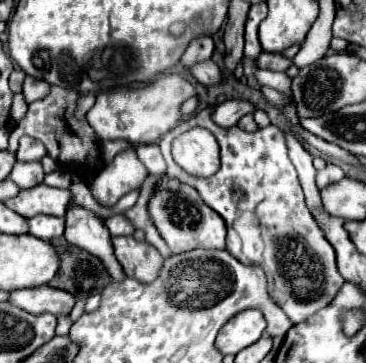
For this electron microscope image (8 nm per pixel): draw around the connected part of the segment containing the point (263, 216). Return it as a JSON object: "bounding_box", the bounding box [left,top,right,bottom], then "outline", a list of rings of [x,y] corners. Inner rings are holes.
{"bounding_box":[159,107,345,323],"outline":[[[211,107],[199,111],[189,121],[179,123],[173,131],[169,131],[159,141],[159,147],[167,161],[167,175],[177,177],[179,181],[195,187],[203,197],[203,201],[223,217],[223,221],[227,223],[227,251],[245,265],[263,267],[267,275],[269,297],[275,301],[275,305],[279,305],[285,311],[285,315],[293,323],[301,323],[309,319],[313,313],[317,313],[319,309],[327,307],[335,299],[345,279],[337,271],[335,249],[323,237],[323,231],[319,229],[319,225],[315,223],[313,215],[305,205],[305,197],[295,173],[295,165],[291,165],[287,153],[285,133],[275,125],[269,125],[255,133],[247,133],[239,127],[223,129],[217,127],[209,115],[211,115]],[[193,127],[209,129],[219,141],[221,169],[211,177],[189,175],[171,157],[171,143],[177,137],[177,133],[185,133],[187,129]],[[245,211],[251,211],[261,227],[261,235],[263,235],[261,261],[251,261],[243,255],[241,239],[231,227],[233,221]]]}

